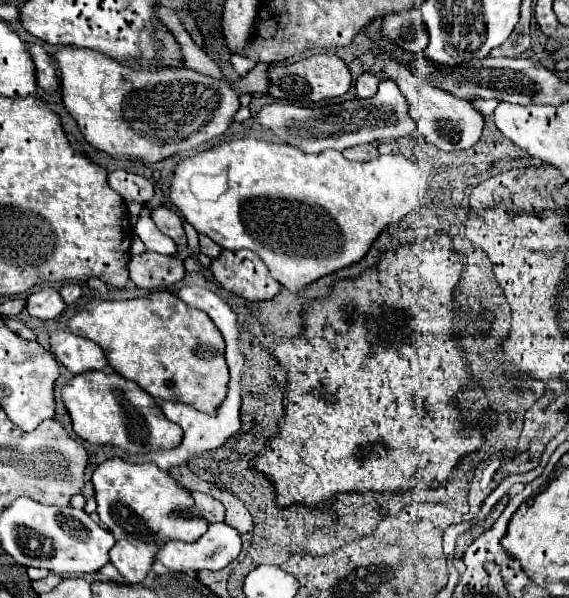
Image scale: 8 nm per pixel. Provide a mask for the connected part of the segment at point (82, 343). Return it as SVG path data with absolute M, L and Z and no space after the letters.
M60 330L50 336L50 348L58 362L62 362L72 374L88 370L104 370L106 356L104 350L82 336L72 334L70 330Z

